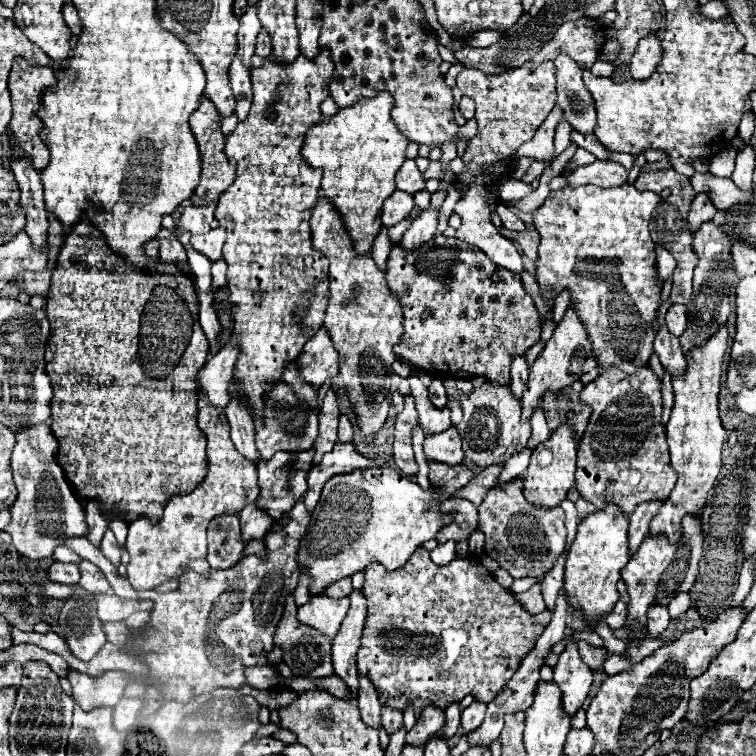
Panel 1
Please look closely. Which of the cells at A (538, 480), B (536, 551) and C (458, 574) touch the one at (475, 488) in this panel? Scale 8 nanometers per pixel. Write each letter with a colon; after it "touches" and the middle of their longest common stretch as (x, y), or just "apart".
A: apart
B: touches (486, 494)
C: apart

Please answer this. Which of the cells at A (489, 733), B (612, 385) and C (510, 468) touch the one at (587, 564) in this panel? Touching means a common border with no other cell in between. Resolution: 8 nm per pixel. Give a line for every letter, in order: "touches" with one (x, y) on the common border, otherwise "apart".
A: touches (566, 599)
B: touches (616, 505)
C: apart

